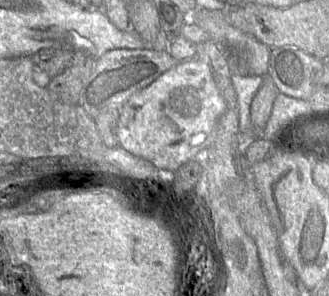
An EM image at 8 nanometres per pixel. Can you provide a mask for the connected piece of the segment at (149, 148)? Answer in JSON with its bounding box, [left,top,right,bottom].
[118,57,225,171]

